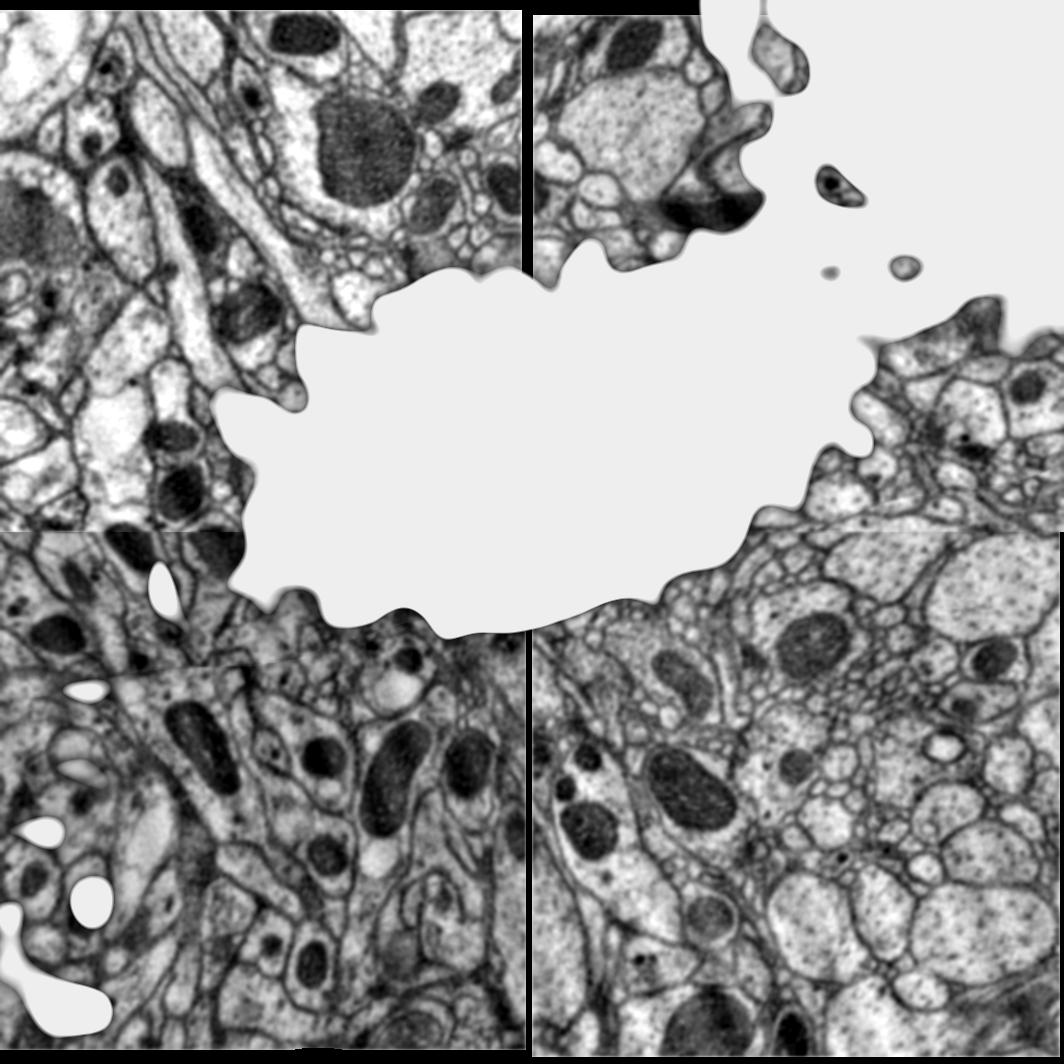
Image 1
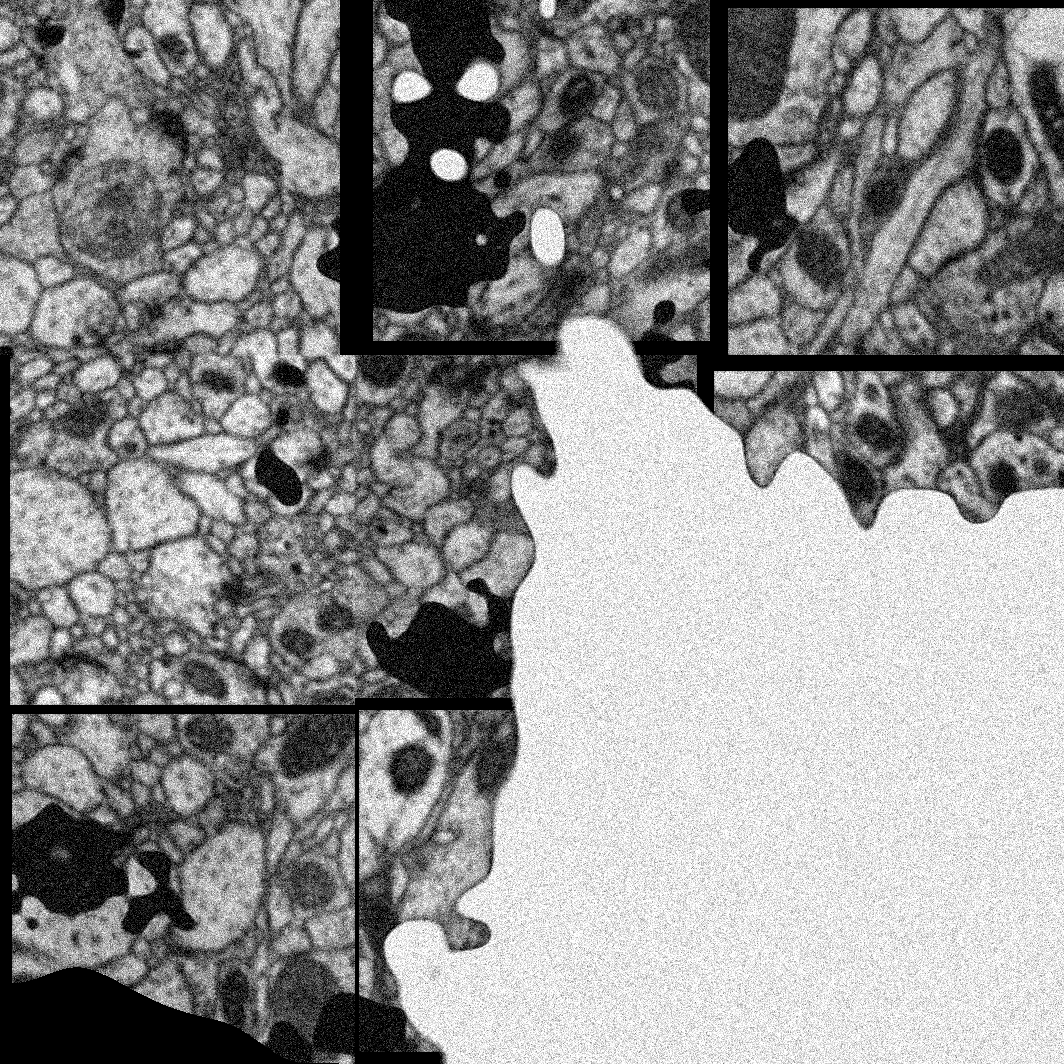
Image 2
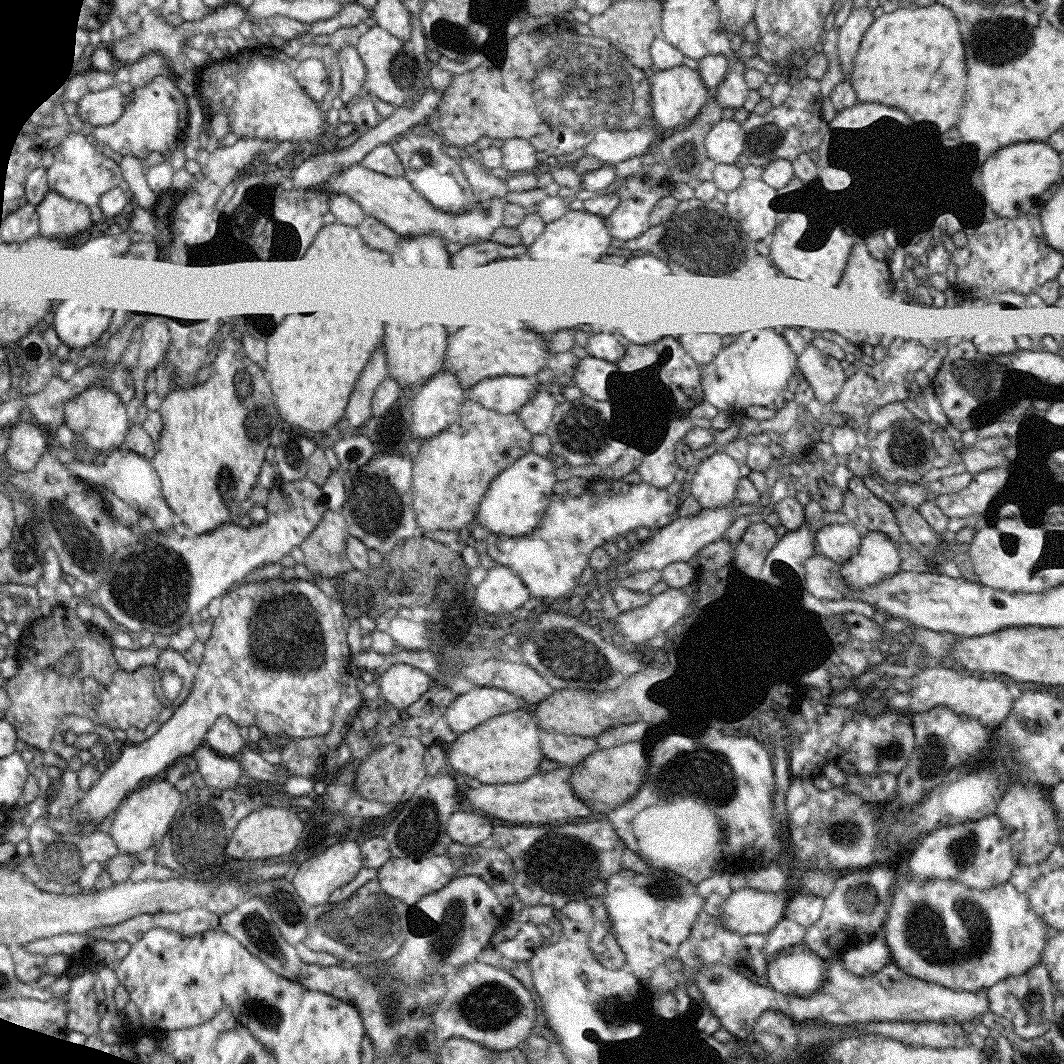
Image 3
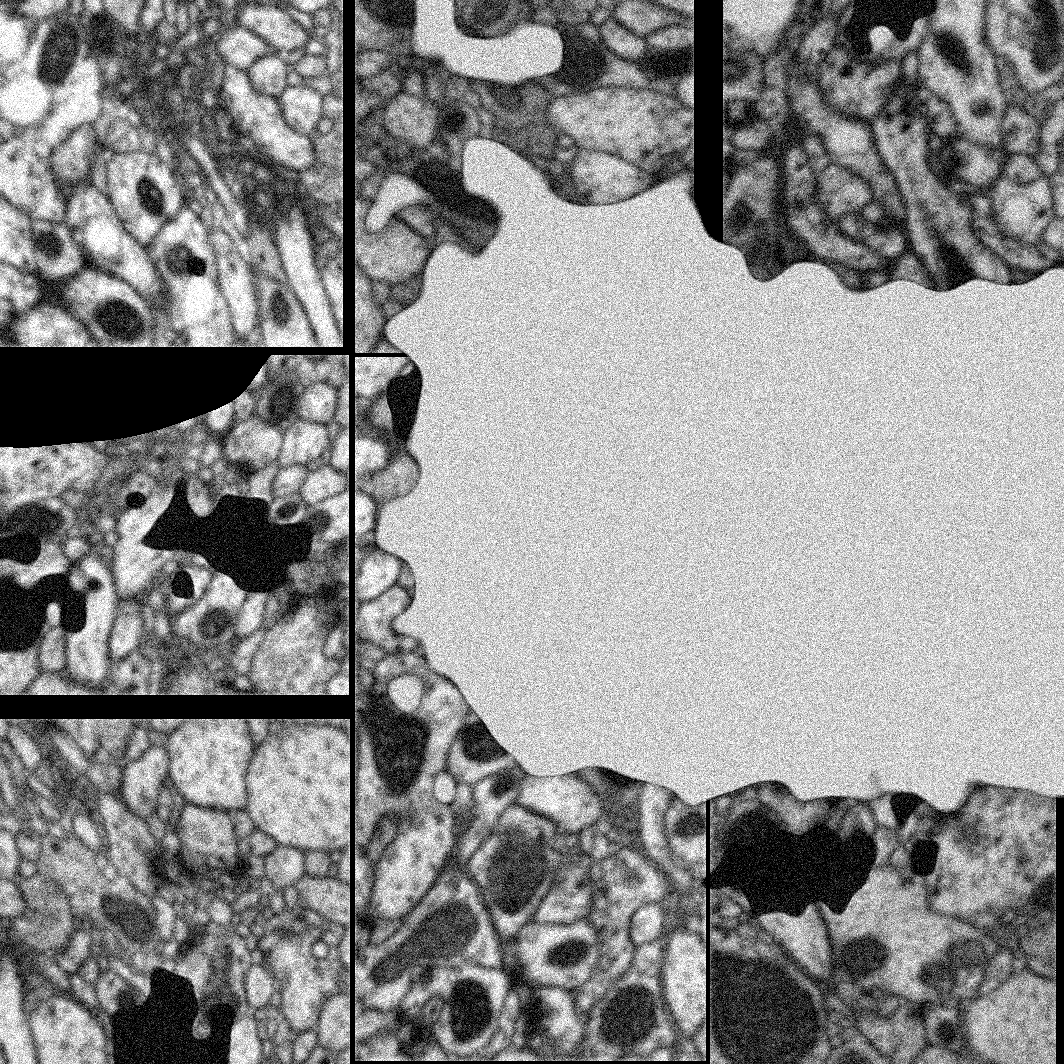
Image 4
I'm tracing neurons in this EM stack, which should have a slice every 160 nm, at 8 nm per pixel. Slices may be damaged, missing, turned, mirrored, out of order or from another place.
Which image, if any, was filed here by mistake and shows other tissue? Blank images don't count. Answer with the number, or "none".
none

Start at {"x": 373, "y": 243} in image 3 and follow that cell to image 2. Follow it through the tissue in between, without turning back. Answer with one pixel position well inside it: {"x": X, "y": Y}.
{"x": 324, "y": 109}

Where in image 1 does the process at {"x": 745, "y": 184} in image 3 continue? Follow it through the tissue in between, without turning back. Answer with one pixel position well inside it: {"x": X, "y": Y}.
{"x": 836, "y": 498}

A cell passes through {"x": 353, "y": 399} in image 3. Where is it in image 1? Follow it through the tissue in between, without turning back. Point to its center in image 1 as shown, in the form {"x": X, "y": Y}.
{"x": 560, "y": 165}

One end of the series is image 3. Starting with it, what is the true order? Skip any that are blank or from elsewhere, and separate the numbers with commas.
3, 4, 2, 1

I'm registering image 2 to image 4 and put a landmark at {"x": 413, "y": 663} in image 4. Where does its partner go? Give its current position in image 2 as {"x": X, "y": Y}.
{"x": 295, "y": 426}

